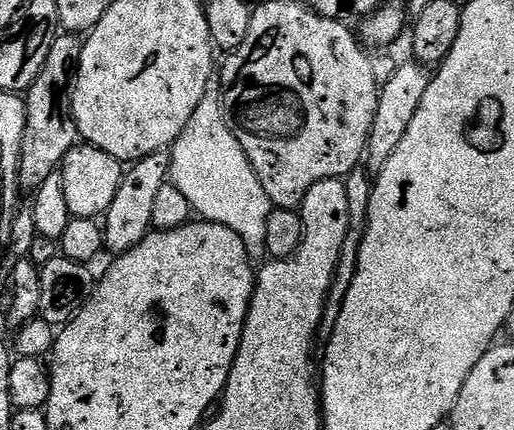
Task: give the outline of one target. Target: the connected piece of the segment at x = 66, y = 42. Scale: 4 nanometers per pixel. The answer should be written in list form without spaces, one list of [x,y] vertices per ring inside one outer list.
[[[56,34],[53,45],[49,49],[49,57],[45,61],[41,73],[37,73],[33,85],[25,92],[27,120],[25,121],[24,140],[21,144],[19,181],[24,192],[34,193],[41,185],[45,185],[45,181],[49,181],[49,177],[62,168],[64,157],[76,147],[77,140],[80,138],[71,108],[71,90],[75,88],[75,75],[79,72],[82,52],[83,39],[78,34]]]

